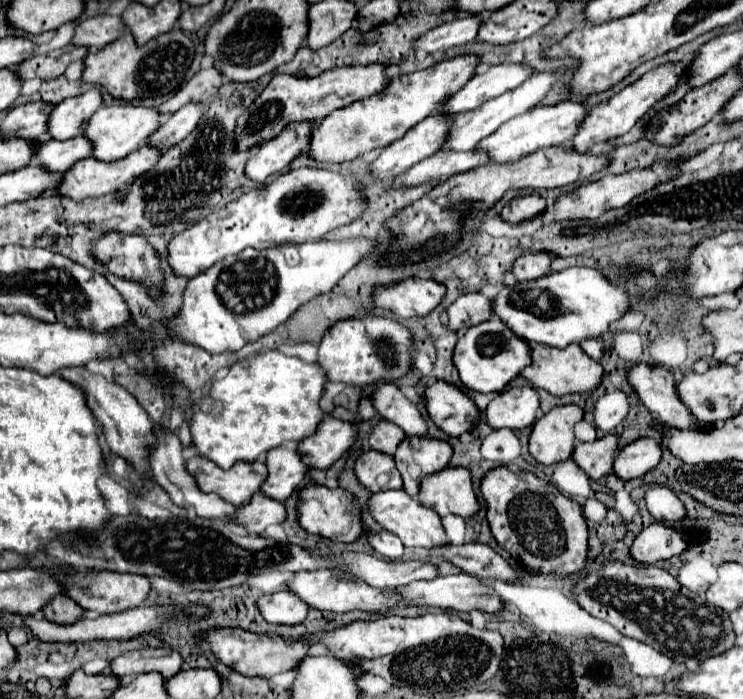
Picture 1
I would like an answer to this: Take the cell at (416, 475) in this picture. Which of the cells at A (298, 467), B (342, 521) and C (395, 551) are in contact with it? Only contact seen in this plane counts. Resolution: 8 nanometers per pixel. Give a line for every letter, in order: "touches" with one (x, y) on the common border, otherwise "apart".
A: apart
B: apart
C: apart

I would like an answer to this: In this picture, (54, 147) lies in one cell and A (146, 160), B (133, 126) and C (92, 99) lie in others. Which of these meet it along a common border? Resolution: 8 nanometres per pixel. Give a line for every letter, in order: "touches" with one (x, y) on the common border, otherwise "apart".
A: touches (74, 163)
B: touches (88, 141)
C: touches (65, 139)

